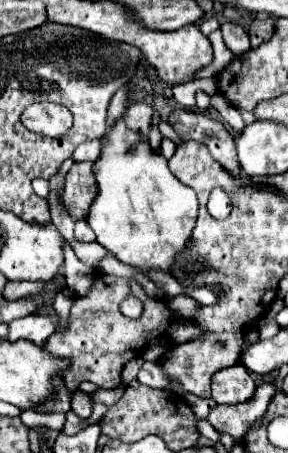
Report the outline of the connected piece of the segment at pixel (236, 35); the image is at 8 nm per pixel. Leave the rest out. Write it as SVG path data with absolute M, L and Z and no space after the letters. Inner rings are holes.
M224 22L220 26L222 30L222 38L224 38L224 44L228 46L228 50L234 54L234 56L240 56L244 54L248 48L250 48L250 40L248 40L248 34L244 32L244 28L236 22Z

